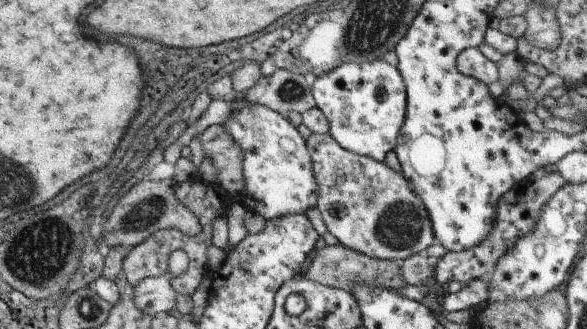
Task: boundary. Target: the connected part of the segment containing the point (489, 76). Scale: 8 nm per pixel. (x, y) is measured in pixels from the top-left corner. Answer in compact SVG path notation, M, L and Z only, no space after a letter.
M468 47L457 56L456 68L463 75L474 77L487 85L498 80L497 63L486 58L476 47Z

